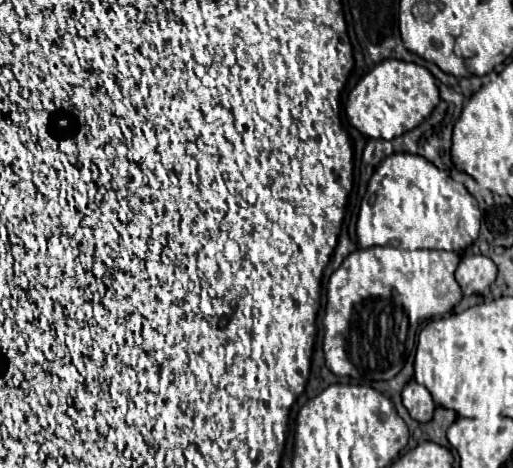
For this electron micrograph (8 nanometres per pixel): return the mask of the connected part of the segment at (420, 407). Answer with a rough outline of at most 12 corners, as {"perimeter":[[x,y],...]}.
{"perimeter":[[409,380],[403,406],[417,422],[433,418],[435,404],[425,386]]}

